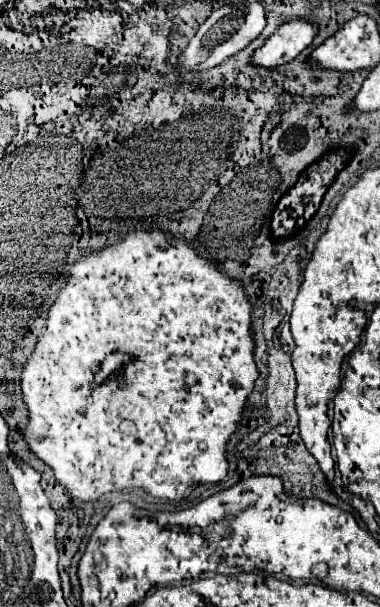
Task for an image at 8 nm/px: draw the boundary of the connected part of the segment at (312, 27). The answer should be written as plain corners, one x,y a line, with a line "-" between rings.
293,19
283,23
273,35
267,37
263,47
253,53
257,67
277,67
295,59
305,47
311,45
319,27
309,19

